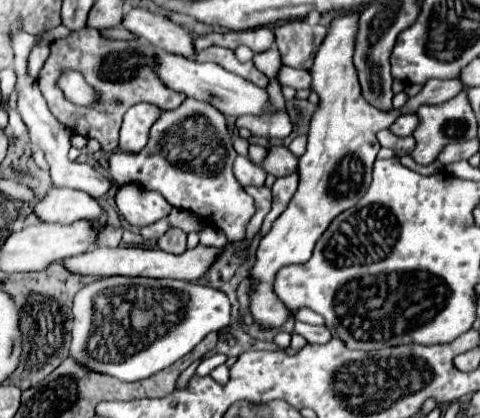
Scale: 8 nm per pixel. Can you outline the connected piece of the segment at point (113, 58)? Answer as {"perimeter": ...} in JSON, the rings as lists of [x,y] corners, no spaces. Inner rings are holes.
{"perimeter":[[[84,27],[76,33],[70,33],[64,39],[54,41],[52,53],[38,75],[38,83],[44,99],[48,101],[52,115],[60,123],[64,123],[76,135],[98,139],[102,143],[102,151],[114,151],[118,149],[118,133],[120,133],[122,117],[132,105],[146,101],[166,111],[178,107],[186,99],[186,95],[174,93],[172,89],[166,89],[162,81],[158,81],[156,65],[158,65],[156,47],[150,45],[146,39],[106,41],[106,37],[102,37],[96,29]],[[64,69],[82,71],[86,81],[96,89],[100,101],[92,109],[78,107],[64,99],[62,91],[56,87],[56,79]]]}

